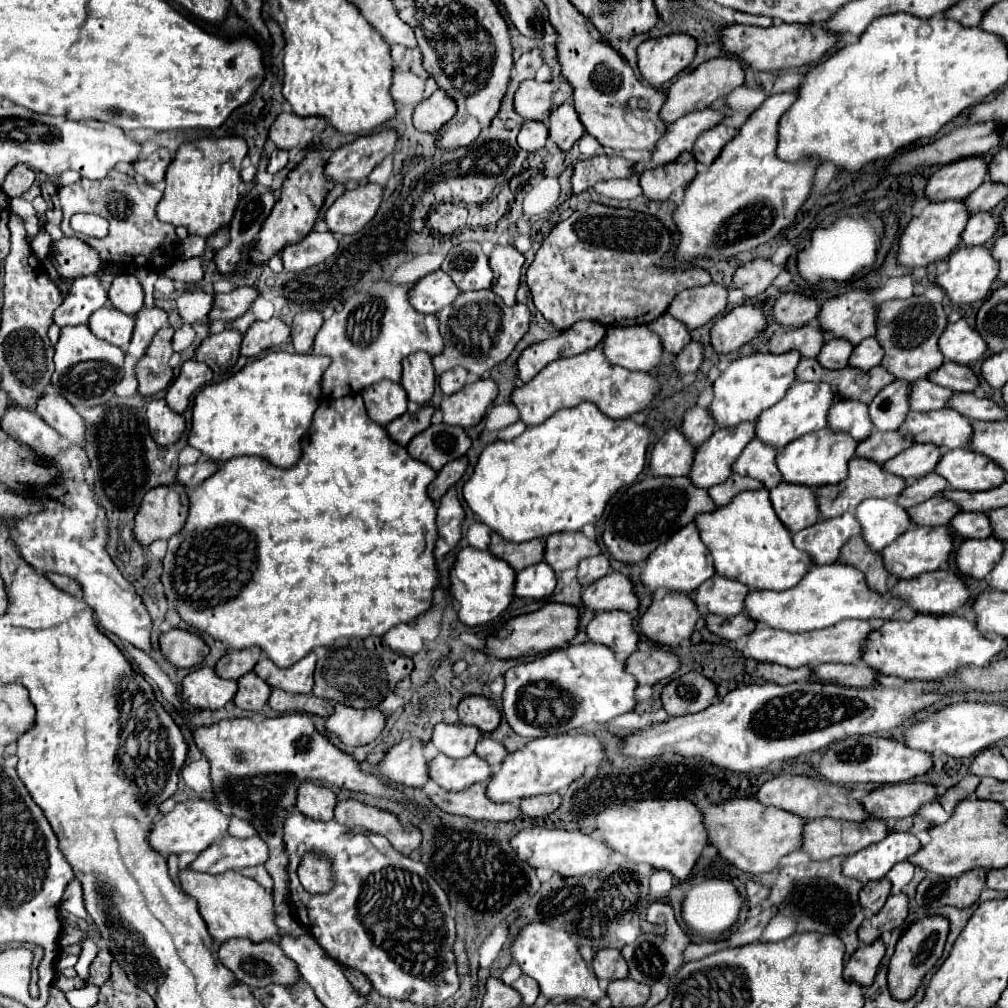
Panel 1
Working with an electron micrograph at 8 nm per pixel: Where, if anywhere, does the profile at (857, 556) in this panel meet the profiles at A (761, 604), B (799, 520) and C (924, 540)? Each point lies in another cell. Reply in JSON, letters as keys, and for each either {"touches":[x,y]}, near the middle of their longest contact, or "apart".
{"A":{"touches":[865,577]},"B":"apart","C":{"touches":[884,564]}}

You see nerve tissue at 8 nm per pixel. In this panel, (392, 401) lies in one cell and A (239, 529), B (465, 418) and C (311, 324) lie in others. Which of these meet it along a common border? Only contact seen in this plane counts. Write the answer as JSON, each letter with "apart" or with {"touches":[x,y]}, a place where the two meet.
{"A":{"touches":[370,417]},"B":"apart","C":"apart"}

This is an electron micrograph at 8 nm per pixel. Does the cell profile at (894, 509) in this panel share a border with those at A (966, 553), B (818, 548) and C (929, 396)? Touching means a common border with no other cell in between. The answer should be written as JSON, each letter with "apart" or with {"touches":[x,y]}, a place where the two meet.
{"A":"apart","B":{"touches":[858,521]},"C":"apart"}

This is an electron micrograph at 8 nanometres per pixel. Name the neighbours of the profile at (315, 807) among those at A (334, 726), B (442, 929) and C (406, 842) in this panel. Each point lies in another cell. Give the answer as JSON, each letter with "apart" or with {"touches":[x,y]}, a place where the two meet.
{"A":"apart","B":{"touches":[312,817]},"C":{"touches":[334,808]}}

